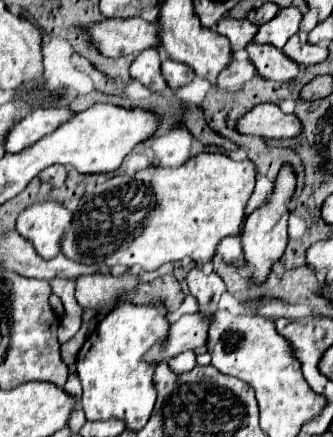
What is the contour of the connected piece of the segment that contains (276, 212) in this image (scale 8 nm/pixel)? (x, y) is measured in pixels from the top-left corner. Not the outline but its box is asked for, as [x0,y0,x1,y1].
[242,166,296,284]

